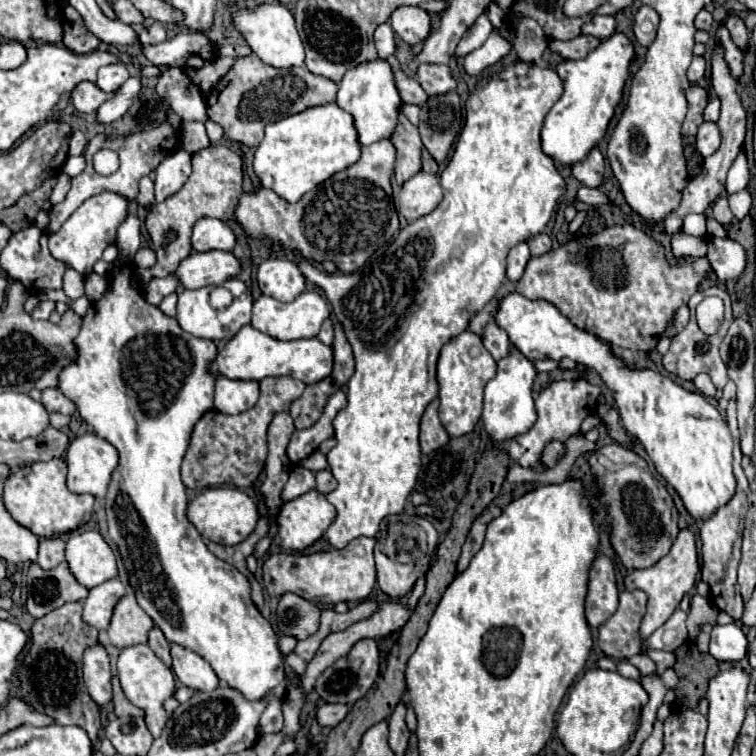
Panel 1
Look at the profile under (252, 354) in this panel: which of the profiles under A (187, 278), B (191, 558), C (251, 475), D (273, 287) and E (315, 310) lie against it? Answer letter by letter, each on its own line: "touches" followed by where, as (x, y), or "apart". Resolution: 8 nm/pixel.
A: apart
B: touches (211, 363)
C: touches (285, 375)
D: apart
E: touches (279, 339)

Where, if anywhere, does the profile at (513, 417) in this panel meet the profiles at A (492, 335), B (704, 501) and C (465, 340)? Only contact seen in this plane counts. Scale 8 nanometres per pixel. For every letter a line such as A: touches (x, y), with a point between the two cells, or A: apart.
A: touches (507, 355)
B: touches (521, 353)
C: touches (483, 391)

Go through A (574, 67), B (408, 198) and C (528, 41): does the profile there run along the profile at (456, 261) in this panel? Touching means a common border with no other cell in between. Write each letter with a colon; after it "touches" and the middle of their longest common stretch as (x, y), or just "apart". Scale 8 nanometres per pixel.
A: touches (547, 113)
B: touches (435, 207)
C: touches (530, 62)

